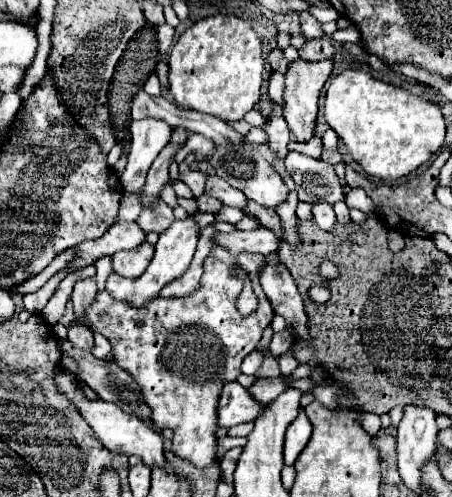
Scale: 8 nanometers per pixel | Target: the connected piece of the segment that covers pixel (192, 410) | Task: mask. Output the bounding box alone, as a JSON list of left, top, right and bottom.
[84,248,274,466]

